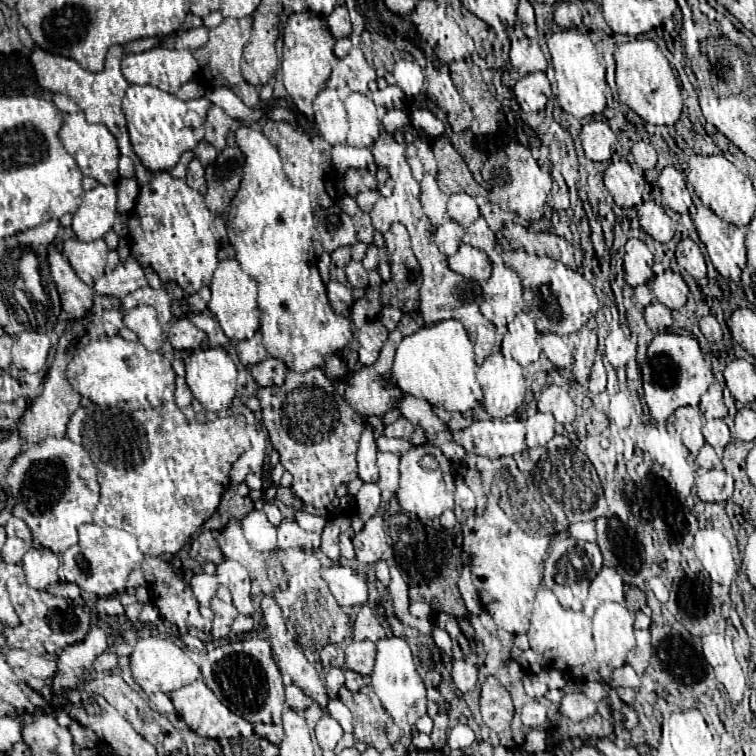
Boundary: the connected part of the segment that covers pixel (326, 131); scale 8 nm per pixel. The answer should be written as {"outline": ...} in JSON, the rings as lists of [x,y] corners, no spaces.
{"outline":[[[329,88],[321,90],[313,102],[313,110],[315,110],[313,120],[315,120],[319,134],[331,146],[345,144],[349,124],[347,124],[347,112],[343,108],[343,100],[339,98],[339,94]]]}

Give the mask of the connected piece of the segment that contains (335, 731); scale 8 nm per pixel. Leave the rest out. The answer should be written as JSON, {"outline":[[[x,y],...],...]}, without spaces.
{"outline":[[[323,716],[315,726],[315,736],[317,736],[317,742],[323,750],[333,750],[343,736],[343,728],[339,726],[337,720]]]}

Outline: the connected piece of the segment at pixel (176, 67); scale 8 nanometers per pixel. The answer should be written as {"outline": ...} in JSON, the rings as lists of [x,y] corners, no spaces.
{"outline":[[[157,46],[147,52],[127,54],[121,64],[129,84],[155,86],[175,94],[185,82],[197,78],[199,64],[191,50],[175,50]]]}

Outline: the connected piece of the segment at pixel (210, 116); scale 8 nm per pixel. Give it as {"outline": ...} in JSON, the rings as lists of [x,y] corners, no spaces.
{"outline":[[[211,106],[205,120],[205,140],[215,150],[223,150],[231,124],[233,124],[233,118],[229,114],[225,114],[219,106]]]}

